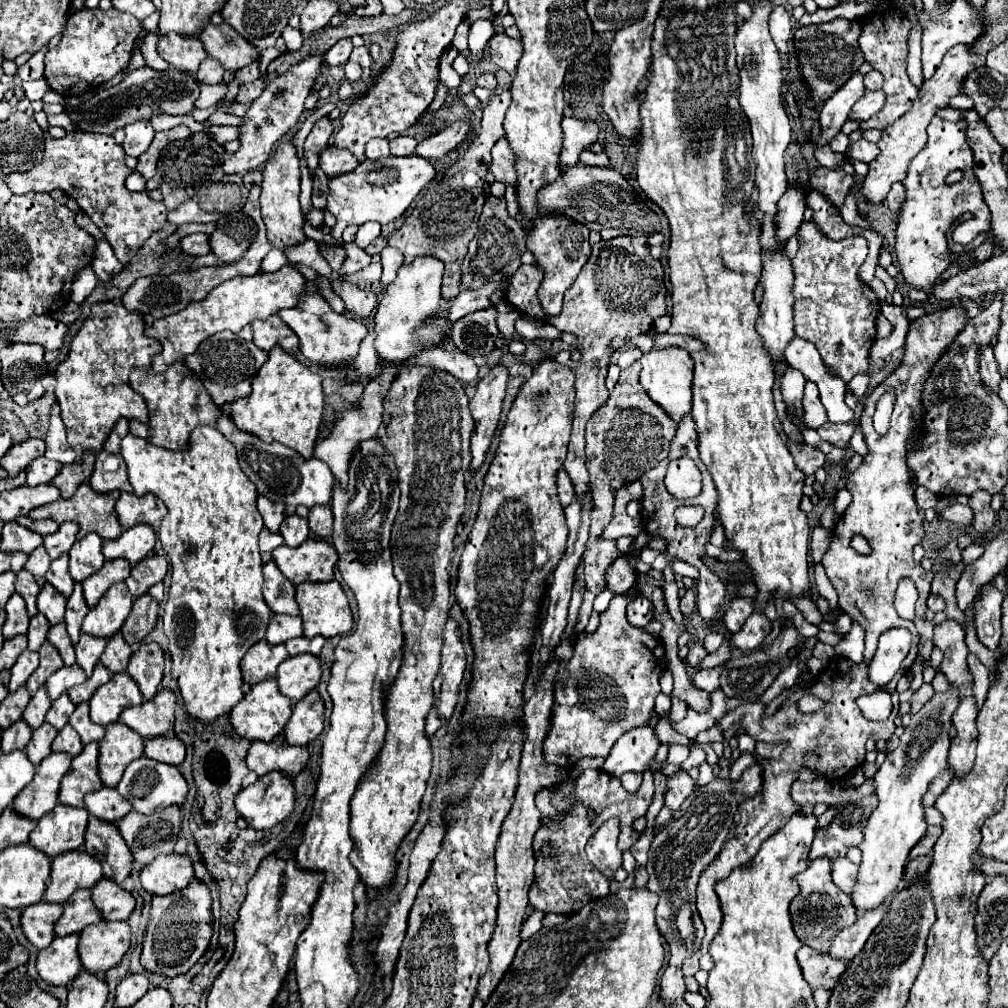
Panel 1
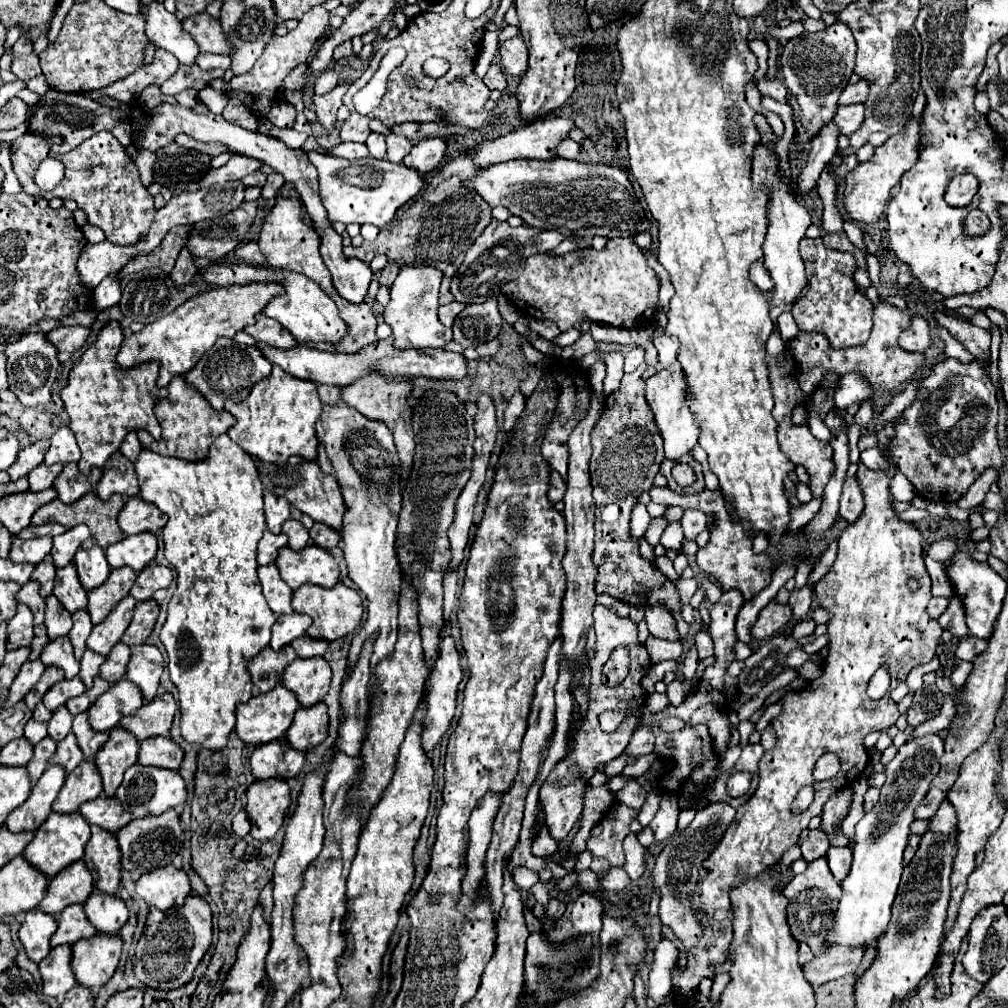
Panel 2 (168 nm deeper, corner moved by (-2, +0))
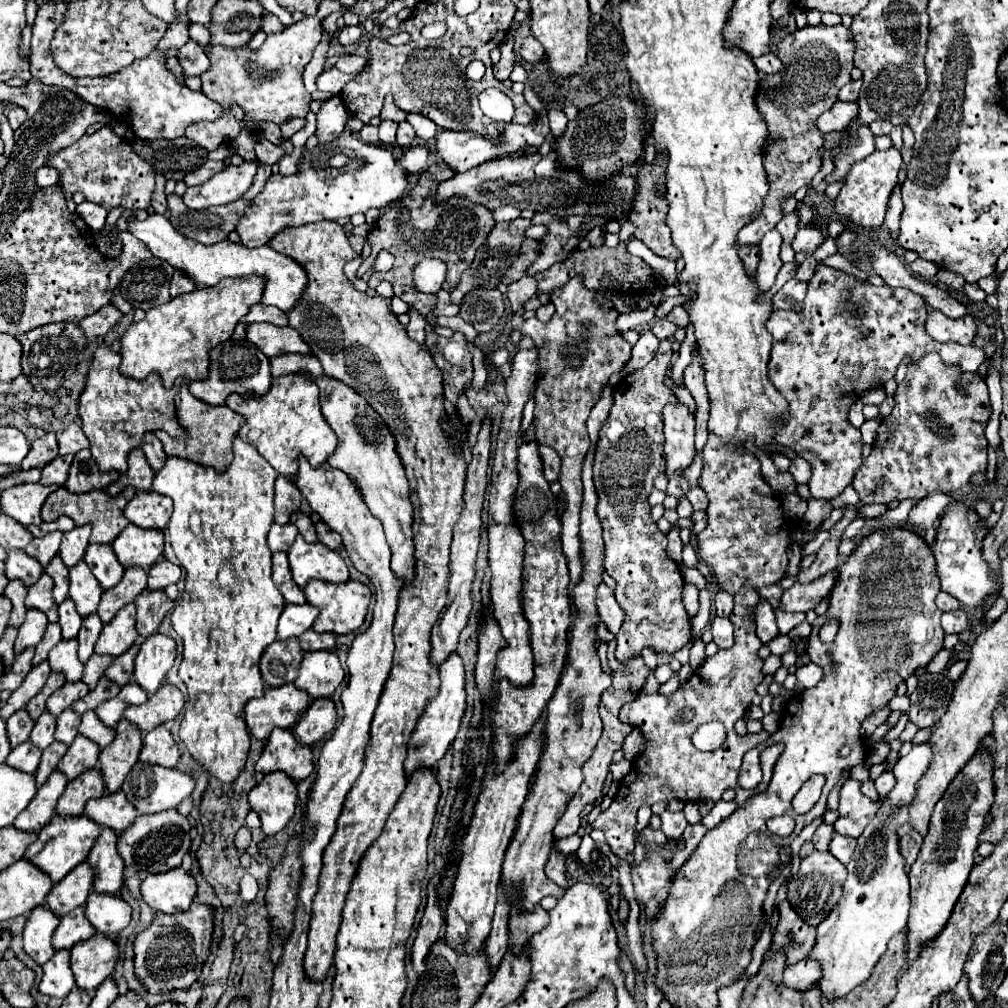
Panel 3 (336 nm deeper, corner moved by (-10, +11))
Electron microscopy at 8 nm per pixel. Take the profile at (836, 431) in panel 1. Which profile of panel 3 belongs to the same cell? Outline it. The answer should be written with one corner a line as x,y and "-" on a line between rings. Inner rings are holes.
872,388
872,390
864,392
864,396
860,396
860,400
864,404
874,404
874,406
880,406
884,402
884,398
886,398
884,388

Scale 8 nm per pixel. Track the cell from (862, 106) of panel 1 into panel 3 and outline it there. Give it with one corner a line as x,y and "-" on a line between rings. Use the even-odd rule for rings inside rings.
838,100
824,116
818,118
818,128
828,134
834,130
846,130
852,120
858,118
858,102
842,102

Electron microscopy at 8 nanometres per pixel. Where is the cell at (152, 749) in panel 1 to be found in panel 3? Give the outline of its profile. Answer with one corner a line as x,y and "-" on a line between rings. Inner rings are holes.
166,726
154,728
144,736
144,746
140,752
142,762
150,764
160,764
166,768
174,768
180,760
180,750
178,744
174,742
170,730

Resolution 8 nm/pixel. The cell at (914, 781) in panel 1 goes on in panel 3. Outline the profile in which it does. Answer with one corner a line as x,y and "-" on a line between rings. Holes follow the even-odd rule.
928,742
918,744
908,756
898,758
892,766
896,786
880,804
874,820
864,828
858,838
854,856
850,860
848,878
844,882
844,894
834,910
820,922
816,946
808,954
822,964
824,976
818,980
824,998
840,998
858,984
866,982
876,960
886,952
886,944
892,936
906,928
910,896
908,896
908,874
906,860
900,854
900,836
896,830
908,822
908,808
916,794
920,776
932,764
932,748

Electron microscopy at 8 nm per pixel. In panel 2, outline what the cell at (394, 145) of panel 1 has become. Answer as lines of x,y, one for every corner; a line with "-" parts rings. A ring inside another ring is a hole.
386,135
386,145
388,145
386,159
392,161
392,163
402,163
402,159
412,149
412,143
406,137
400,137
400,135

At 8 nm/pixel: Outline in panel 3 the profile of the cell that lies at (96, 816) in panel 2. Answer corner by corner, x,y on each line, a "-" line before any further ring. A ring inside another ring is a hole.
114,792
114,794
104,794
102,798
88,800
84,814
92,818
100,826
108,826
116,830
116,834
124,832
138,816
136,808
128,804
124,792

